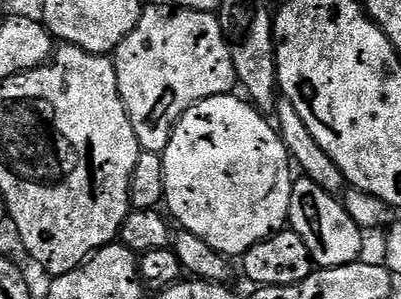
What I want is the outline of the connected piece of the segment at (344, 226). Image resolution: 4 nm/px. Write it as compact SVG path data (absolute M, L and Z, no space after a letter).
M300 177L291 187L289 200L289 226L309 248L309 256L316 267L347 266L360 261L364 231L349 216L346 205L336 195L322 190L313 180Z

